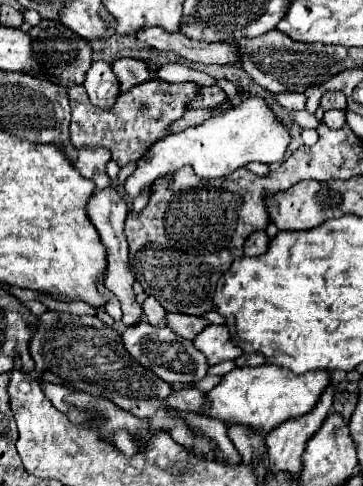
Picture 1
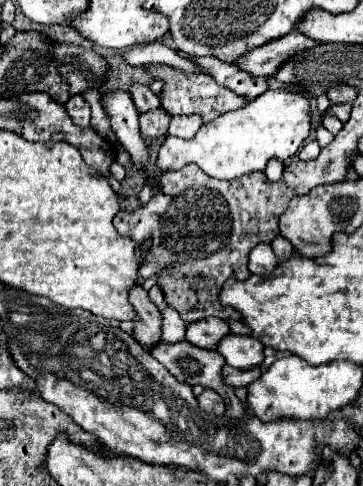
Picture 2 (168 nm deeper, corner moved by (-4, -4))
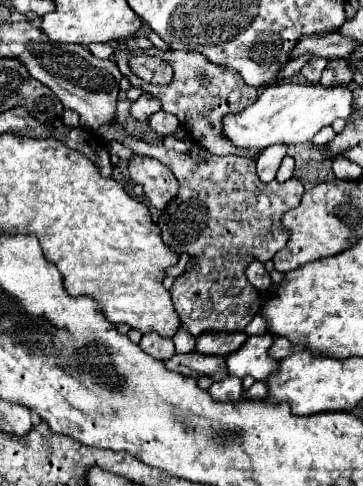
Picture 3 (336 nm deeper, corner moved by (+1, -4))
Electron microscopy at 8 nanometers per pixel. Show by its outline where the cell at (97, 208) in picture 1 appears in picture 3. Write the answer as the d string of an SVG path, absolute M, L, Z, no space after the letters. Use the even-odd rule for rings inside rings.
M144 334L140 340L140 346L144 348L144 352L148 352L150 356L158 358L158 360L168 360L170 356L176 354L174 350L174 342L170 338L162 338L160 334Z

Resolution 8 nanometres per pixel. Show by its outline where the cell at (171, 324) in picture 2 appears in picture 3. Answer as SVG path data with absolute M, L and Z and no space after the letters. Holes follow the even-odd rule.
M182 328L178 330L178 334L174 336L174 346L178 354L186 354L186 352L194 352L196 350L196 338L192 338L188 332L184 332Z

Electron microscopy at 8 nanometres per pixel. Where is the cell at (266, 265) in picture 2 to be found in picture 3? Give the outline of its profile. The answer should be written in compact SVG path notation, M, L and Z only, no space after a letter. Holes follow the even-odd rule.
M252 262L252 264L248 266L248 272L246 272L246 276L248 276L250 284L252 284L252 286L256 286L260 292L264 292L264 290L268 290L268 288L272 286L270 274L266 272L264 264L260 264L260 262Z

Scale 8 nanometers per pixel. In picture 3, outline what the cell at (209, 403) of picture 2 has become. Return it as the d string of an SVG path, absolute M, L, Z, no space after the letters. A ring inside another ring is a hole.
M226 376L224 380L214 382L210 386L210 394L216 400L222 400L222 402L234 402L234 400L238 400L242 396L242 378Z

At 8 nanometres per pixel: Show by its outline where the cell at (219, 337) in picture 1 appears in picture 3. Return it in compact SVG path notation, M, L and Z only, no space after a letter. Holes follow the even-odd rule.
M270 332L262 336L250 336L238 352L232 352L226 358L230 374L238 378L252 376L256 380L268 380L272 374L276 374L280 368L280 362L268 354L272 342L274 342L274 336Z

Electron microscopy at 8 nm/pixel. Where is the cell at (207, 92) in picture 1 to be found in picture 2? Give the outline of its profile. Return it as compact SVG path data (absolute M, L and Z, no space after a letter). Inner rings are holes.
M151 66L149 72L159 80L165 82L163 86L163 92L161 92L161 106L171 114L171 116L177 116L177 114L201 114L205 122L217 118L219 114L225 114L229 110L237 110L241 108L243 104L247 104L245 98L237 96L235 92L231 92L229 88L225 86L219 86L211 76L205 76L205 74L189 74L189 72L183 72L183 70L177 70L177 68L171 68L171 66Z

